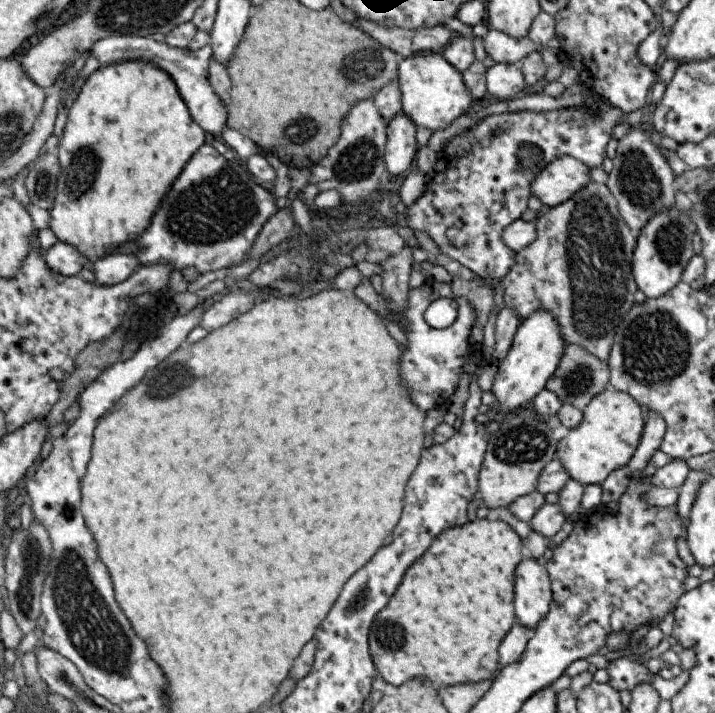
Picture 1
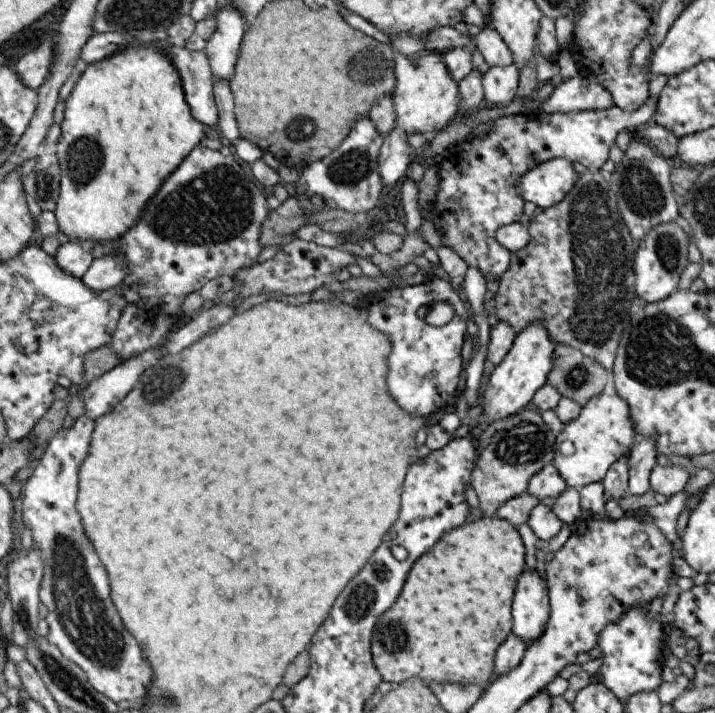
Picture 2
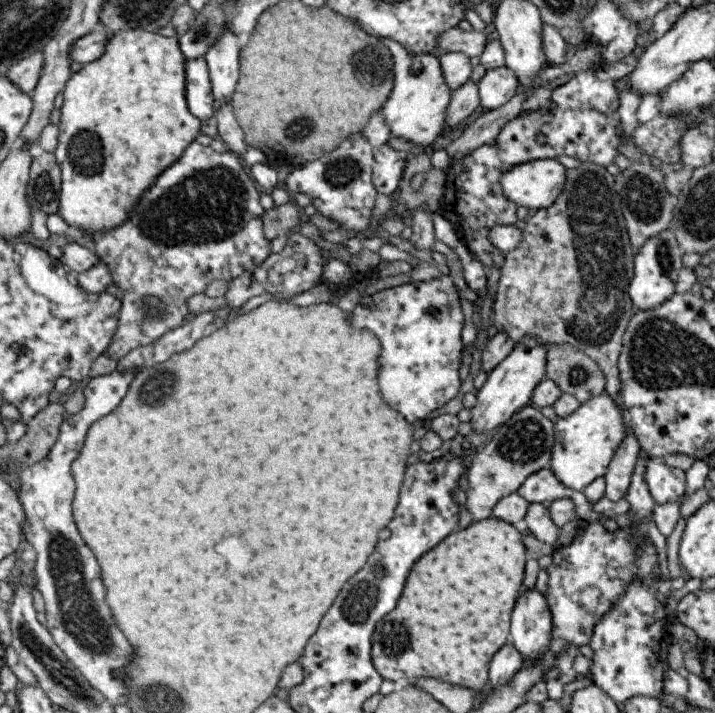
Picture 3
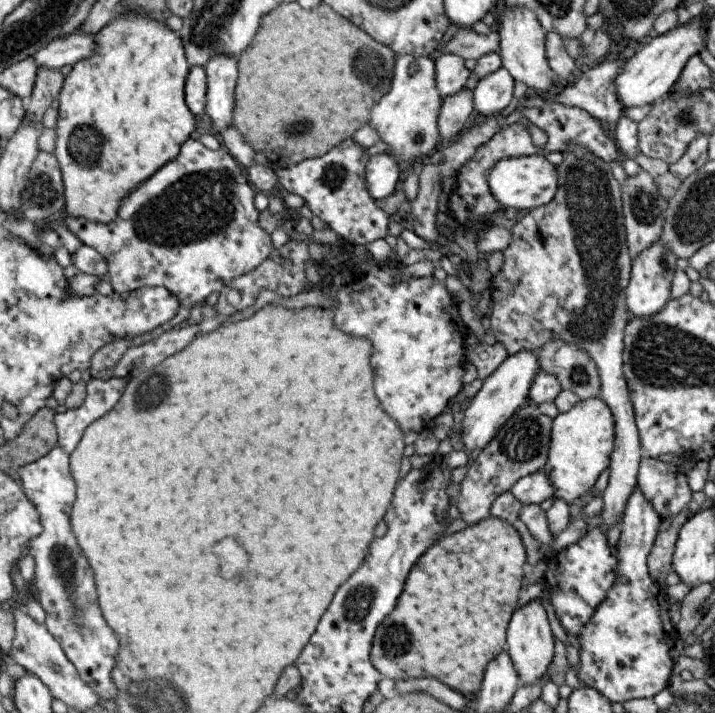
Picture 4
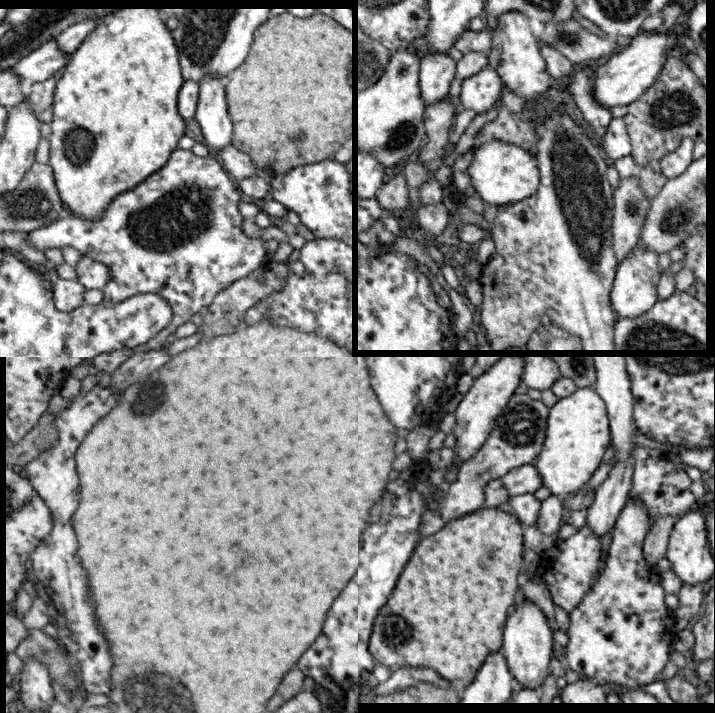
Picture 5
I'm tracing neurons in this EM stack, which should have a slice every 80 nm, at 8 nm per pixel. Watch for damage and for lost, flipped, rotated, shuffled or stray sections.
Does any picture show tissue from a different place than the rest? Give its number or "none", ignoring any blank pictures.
none

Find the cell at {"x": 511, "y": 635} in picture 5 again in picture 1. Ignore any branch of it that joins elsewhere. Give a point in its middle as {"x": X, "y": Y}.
{"x": 532, "y": 584}

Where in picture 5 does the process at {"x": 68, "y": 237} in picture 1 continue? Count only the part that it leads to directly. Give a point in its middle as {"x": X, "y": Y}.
{"x": 115, "y": 120}

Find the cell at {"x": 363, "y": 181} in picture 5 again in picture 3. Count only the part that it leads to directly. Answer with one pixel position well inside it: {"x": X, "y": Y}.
{"x": 388, "y": 165}

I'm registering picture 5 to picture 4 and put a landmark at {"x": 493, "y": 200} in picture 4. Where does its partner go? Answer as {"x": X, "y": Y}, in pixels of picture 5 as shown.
{"x": 483, "y": 193}

